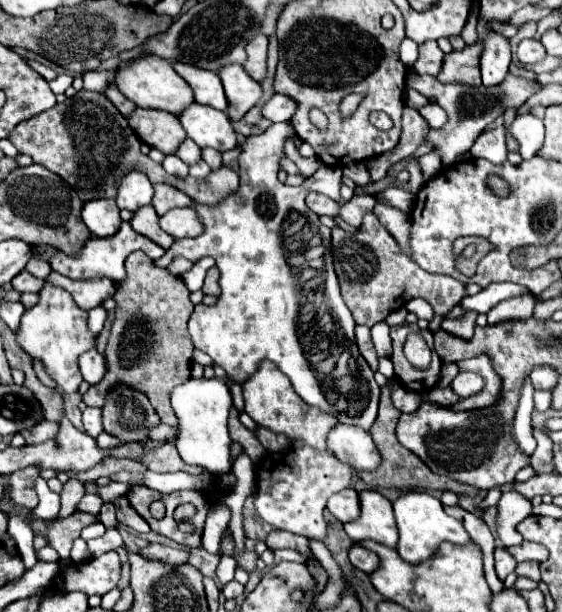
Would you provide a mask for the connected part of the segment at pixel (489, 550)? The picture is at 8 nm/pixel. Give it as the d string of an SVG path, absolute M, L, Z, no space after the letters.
M456 505L456 507L444 507L444 511L446 511L450 517L458 519L458 521L466 527L468 535L472 537L472 541L480 547L482 559L484 559L486 581L488 581L492 593L500 593L500 591L504 589L504 585L502 585L502 581L498 579L498 575L496 575L496 571L494 571L494 537L492 537L492 533L490 533L488 525L486 525L480 517L476 517L474 513L462 509L460 505Z

